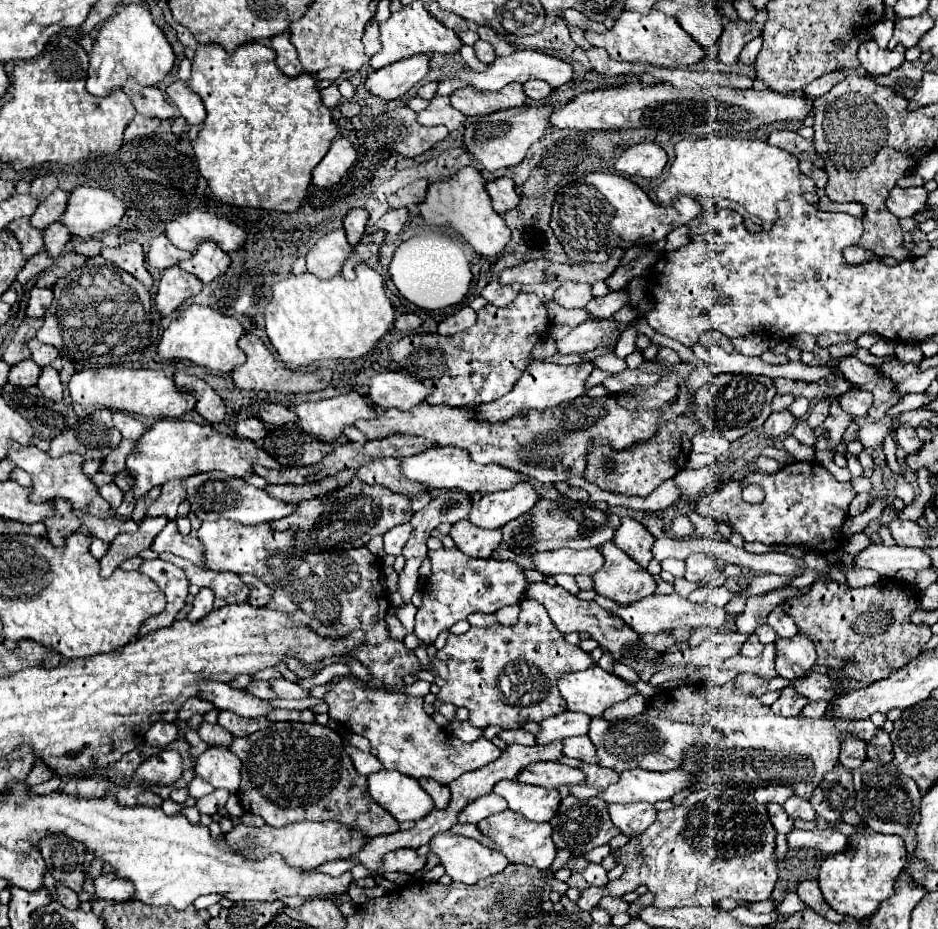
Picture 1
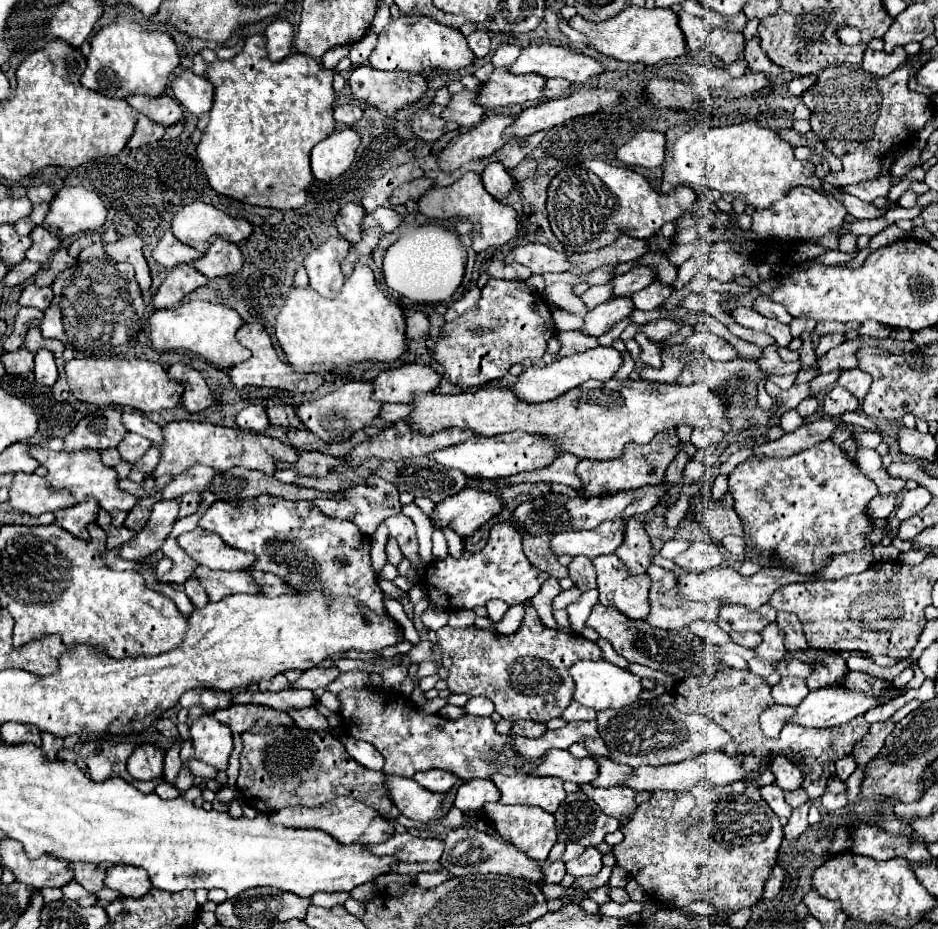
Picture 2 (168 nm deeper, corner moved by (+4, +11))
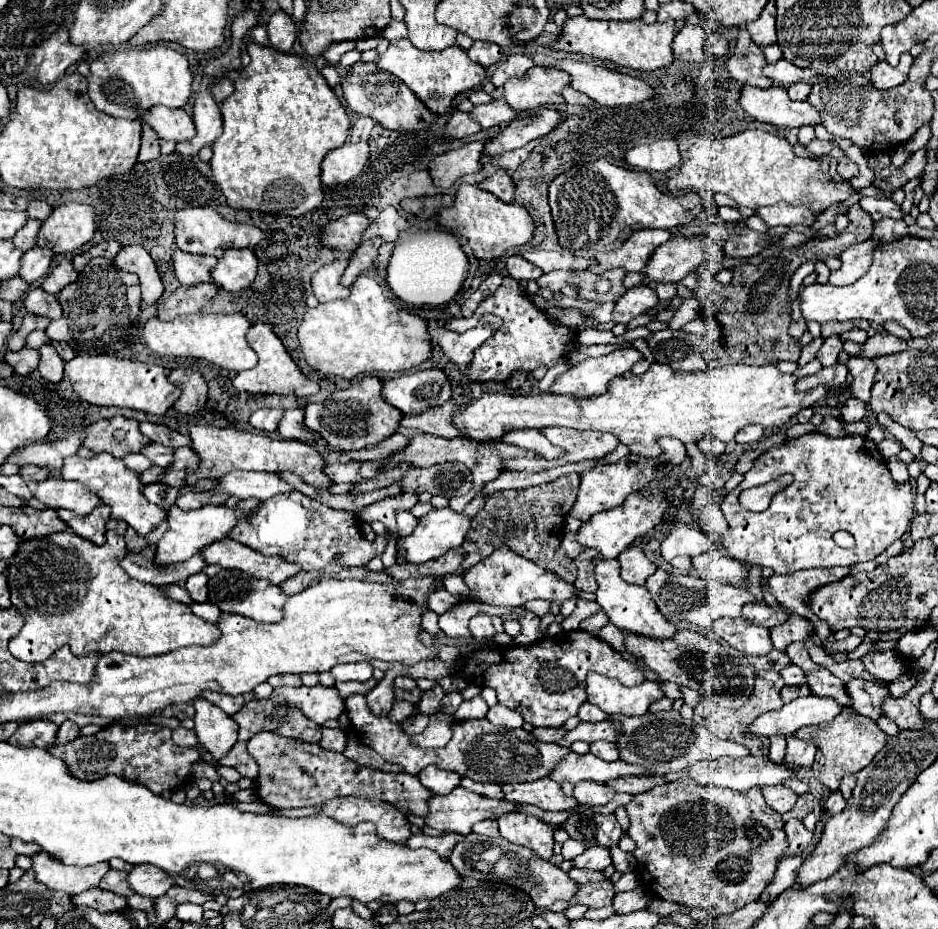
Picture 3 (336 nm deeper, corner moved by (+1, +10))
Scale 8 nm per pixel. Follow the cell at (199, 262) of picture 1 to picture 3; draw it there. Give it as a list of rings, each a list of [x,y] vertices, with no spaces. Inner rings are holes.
[[[225,248],[223,258],[211,270],[211,280],[223,290],[237,292],[247,288],[257,274],[257,258],[249,248]]]

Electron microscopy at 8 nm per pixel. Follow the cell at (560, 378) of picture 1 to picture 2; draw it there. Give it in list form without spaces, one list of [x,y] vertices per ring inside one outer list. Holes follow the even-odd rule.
[[[596,347],[596,349],[588,349],[584,353],[576,353],[576,355],[570,355],[570,357],[564,357],[564,359],[558,359],[542,369],[538,367],[528,367],[518,379],[516,383],[510,387],[522,401],[528,401],[528,403],[542,403],[542,401],[552,401],[560,395],[564,395],[566,391],[582,385],[584,381],[588,379],[596,379],[596,381],[610,381],[616,371],[620,369],[622,365],[622,355],[612,349],[612,347]]]

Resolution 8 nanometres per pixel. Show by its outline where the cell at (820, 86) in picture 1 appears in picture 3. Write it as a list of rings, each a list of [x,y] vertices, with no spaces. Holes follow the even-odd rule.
[[[803,82],[793,84],[793,86],[789,86],[789,98],[791,100],[807,100],[809,90],[811,90],[809,84],[803,84]]]

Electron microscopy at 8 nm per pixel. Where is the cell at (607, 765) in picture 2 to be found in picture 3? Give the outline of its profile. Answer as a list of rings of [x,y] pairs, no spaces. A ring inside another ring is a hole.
[[[631,776],[631,778],[615,778],[615,782],[607,782],[609,786],[613,786],[617,792],[629,792],[629,794],[641,794],[651,790],[653,786],[665,784],[665,778],[655,778],[655,776]]]

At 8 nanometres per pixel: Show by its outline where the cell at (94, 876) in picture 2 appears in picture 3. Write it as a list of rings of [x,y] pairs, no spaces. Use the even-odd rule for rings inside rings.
[[[109,870],[105,876],[103,876],[103,882],[99,882],[101,888],[105,890],[111,890],[115,894],[121,894],[121,896],[131,896],[133,890],[131,886],[127,884],[127,872],[117,872],[117,870]]]

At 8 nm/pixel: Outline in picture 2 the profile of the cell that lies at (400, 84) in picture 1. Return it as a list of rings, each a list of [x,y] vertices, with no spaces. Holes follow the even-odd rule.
[[[360,65],[352,71],[350,79],[348,79],[348,85],[350,85],[350,91],[352,91],[352,97],[356,101],[366,101],[368,105],[376,107],[378,111],[382,111],[384,115],[392,117],[398,109],[404,109],[404,107],[410,107],[414,103],[418,103],[428,85],[426,85],[426,79],[424,77],[416,77],[414,73],[388,73],[388,71],[376,71],[372,69],[370,65]]]

